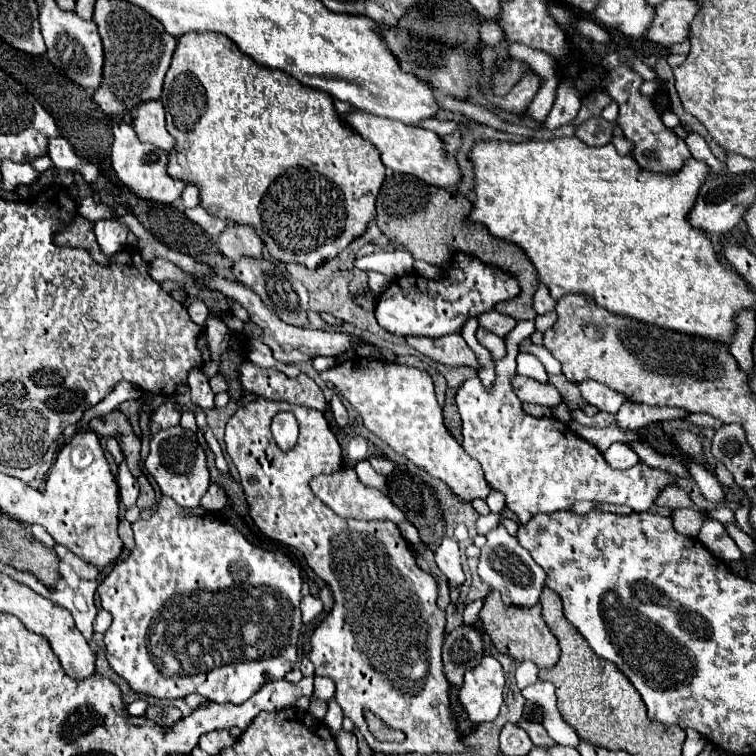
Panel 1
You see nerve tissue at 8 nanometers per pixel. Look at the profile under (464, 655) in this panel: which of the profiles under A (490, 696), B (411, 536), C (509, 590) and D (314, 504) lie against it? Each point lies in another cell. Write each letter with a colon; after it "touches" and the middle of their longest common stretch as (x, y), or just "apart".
A: touches (471, 668)
B: apart
C: apart
D: touches (442, 660)

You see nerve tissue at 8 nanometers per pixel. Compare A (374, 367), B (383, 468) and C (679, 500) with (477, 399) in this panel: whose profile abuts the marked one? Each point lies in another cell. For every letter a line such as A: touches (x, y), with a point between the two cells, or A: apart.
A: touches (477, 462)
B: apart
C: touches (662, 491)

